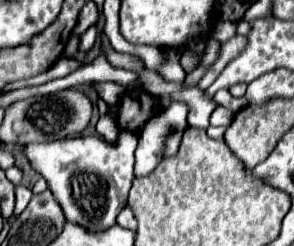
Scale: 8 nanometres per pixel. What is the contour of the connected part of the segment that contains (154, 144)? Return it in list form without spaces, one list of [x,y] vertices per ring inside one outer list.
[[[183,101],[171,103],[169,109],[155,115],[155,119],[147,121],[139,135],[139,147],[135,151],[135,175],[149,175],[161,161],[167,137],[175,131],[185,131],[189,107]]]

